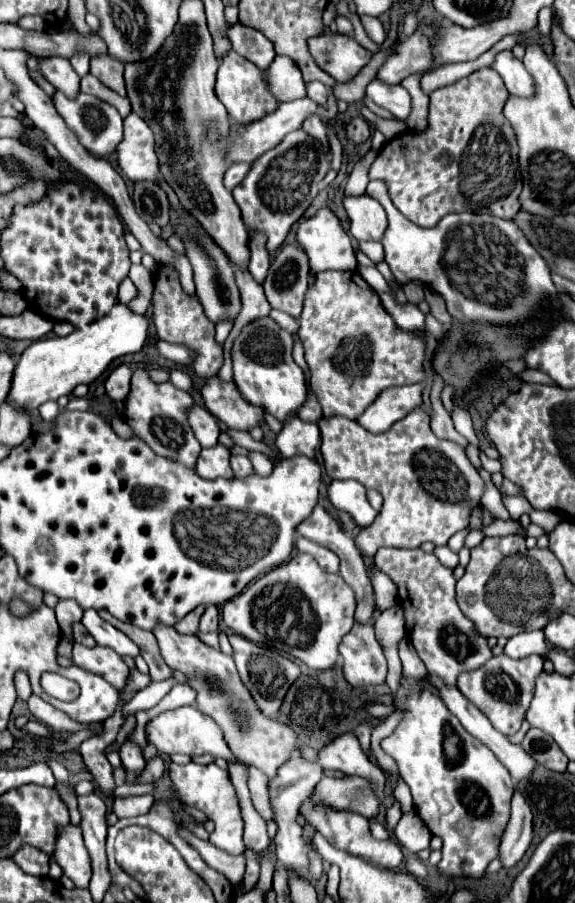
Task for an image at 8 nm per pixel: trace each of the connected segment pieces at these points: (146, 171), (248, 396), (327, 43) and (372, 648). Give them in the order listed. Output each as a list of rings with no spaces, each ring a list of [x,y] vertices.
[[[131,112],[125,120],[125,136],[117,146],[117,162],[121,166],[121,170],[125,172],[125,176],[131,182],[141,182],[141,180],[149,180],[149,182],[159,182],[159,160],[155,156],[155,140],[153,140],[153,132],[151,128],[135,114]]]
[[[261,318],[245,326],[231,350],[233,378],[241,396],[253,406],[263,406],[281,422],[285,422],[289,414],[299,410],[301,404],[307,400],[303,370],[295,364],[291,350],[293,350],[291,334],[283,332],[271,318]]]
[[[323,34],[309,40],[309,50],[315,62],[327,70],[337,82],[349,82],[371,60],[371,52],[365,50],[355,38],[345,34]]]
[[[355,622],[351,632],[339,646],[343,652],[343,674],[353,688],[383,684],[387,676],[387,660],[375,638],[373,624]]]

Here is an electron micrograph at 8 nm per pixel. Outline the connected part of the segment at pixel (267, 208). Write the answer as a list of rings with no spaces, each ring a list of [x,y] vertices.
[[[301,128],[291,132],[275,150],[269,150],[259,160],[255,160],[245,180],[233,190],[233,198],[243,212],[243,220],[249,234],[263,232],[267,236],[269,252],[277,250],[287,238],[289,228],[303,216],[303,212],[317,196],[317,186],[329,170],[331,166],[323,142],[311,138]]]

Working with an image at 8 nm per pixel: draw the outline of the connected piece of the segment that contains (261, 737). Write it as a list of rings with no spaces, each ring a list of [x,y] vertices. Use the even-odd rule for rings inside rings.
[[[155,626],[153,634],[159,642],[165,664],[171,670],[183,672],[187,680],[191,680],[191,688],[197,692],[197,710],[211,716],[219,724],[233,756],[243,764],[263,770],[269,778],[275,778],[277,768],[301,750],[301,740],[297,738],[295,730],[291,730],[287,724],[281,724],[277,718],[263,716],[251,692],[241,682],[231,656],[209,648],[199,640],[199,636],[183,636],[171,626]]]

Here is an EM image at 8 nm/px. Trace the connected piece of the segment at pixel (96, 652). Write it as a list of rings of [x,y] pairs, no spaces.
[[[73,644],[73,664],[77,664],[83,670],[89,670],[93,674],[99,674],[101,678],[105,678],[109,684],[113,684],[115,688],[123,688],[129,668],[123,662],[123,658],[111,650],[111,648],[103,648],[103,646],[95,646],[95,648],[85,648],[83,644]]]

